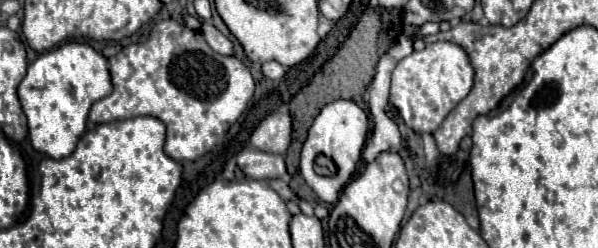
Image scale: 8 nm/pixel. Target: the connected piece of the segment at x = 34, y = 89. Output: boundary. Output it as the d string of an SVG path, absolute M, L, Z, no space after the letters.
M65 43L39 55L39 59L29 65L27 75L19 85L19 101L29 123L29 139L33 149L49 155L51 159L69 157L85 133L91 105L109 93L111 77L107 59L93 47L85 43Z

